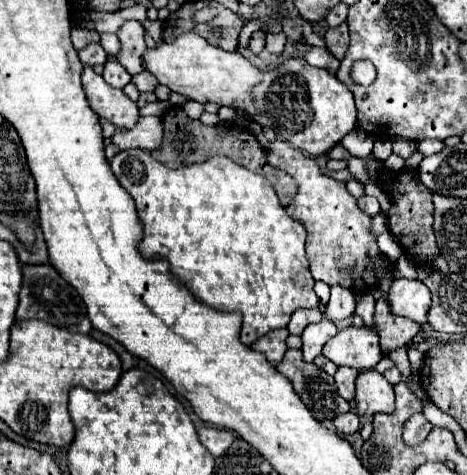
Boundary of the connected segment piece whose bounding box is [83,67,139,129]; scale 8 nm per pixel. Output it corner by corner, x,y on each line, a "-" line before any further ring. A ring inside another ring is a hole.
85,67
83,71
83,89
87,93
91,109
101,117
113,123
115,127
135,127
139,119
139,107
135,101
131,101
121,89
111,87
105,83
105,79
97,73
93,73
91,67

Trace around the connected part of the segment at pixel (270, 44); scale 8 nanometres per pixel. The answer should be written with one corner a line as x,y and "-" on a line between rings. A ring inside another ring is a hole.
281,31
281,33
267,33
266,34
266,44
265,49
269,53
283,53
283,47
287,43
287,35

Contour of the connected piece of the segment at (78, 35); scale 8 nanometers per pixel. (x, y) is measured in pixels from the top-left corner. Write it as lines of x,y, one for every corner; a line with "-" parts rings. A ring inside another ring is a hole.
75,27
75,29
71,31
71,41
73,41
75,49
81,51
81,49
87,47
89,43
99,43
99,33
93,31
93,29
79,29
79,27

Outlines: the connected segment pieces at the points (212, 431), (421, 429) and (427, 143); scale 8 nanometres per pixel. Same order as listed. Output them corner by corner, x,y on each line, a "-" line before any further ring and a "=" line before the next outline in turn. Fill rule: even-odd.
201,427
197,429
199,441
205,445
205,449
213,457
221,457
233,443
233,433
227,429
215,429
215,427
=
415,413
413,417
409,417
405,421
405,429
403,429
403,441
407,445
417,445
421,441
425,441
425,437
431,431
431,423
425,419
425,415
=
423,139
417,143
417,149
425,155
433,155
433,153
439,153
443,149
443,141
437,141
437,139

